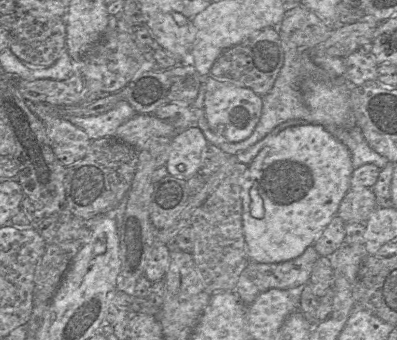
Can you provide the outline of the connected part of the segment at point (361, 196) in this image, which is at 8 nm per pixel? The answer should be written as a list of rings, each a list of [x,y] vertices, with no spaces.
[[[352,188],[340,202],[336,216],[345,223],[365,223],[376,207],[375,195],[371,188]]]

